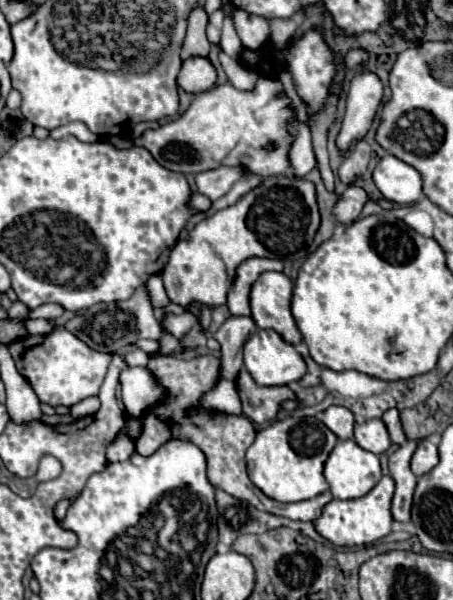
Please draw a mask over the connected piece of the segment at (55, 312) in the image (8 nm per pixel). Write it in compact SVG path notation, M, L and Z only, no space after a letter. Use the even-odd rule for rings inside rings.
M49 303L49 305L41 305L41 307L33 309L27 317L29 317L29 319L39 319L39 317L43 317L43 319L55 321L55 319L59 319L59 317L63 315L63 311L65 311L65 309L61 309L61 305L53 305L53 303Z

